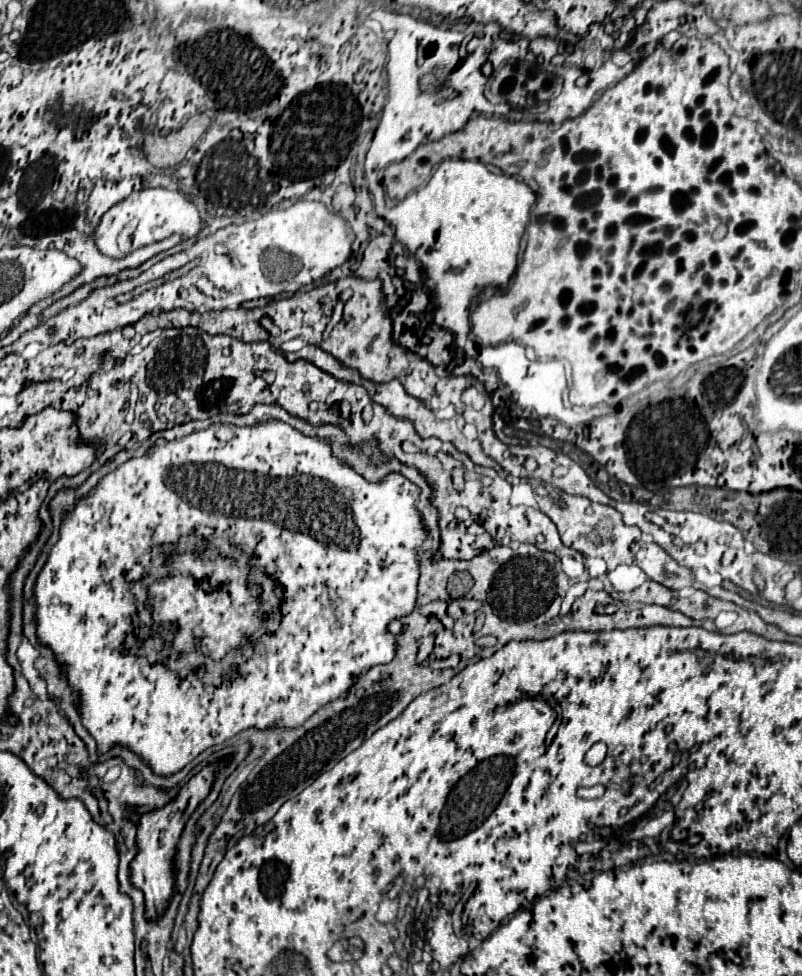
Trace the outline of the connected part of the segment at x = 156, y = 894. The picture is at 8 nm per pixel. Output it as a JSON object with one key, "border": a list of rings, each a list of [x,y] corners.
{"border":[[[222,763],[204,767],[198,775],[194,775],[178,793],[176,801],[168,803],[160,813],[146,813],[146,815],[132,815],[134,821],[140,821],[140,857],[132,861],[132,885],[138,887],[146,895],[146,917],[156,917],[156,909],[168,901],[174,893],[174,869],[172,869],[172,853],[176,853],[176,841],[184,829],[184,823],[192,815],[192,811],[200,805],[200,801],[210,793],[214,771]]]}

